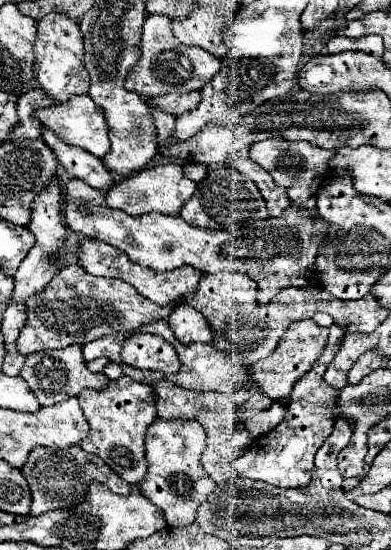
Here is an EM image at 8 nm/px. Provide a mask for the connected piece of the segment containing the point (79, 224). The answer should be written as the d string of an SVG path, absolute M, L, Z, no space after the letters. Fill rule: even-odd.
M73 177L63 187L65 203L63 217L71 231L81 233L91 239L105 241L121 249L133 263L149 267L153 271L171 271L181 265L193 265L203 273L221 273L221 271L239 271L255 279L261 295L261 303L267 303L283 287L305 287L295 281L301 273L315 271L317 247L323 241L323 223L317 221L299 205L291 205L283 211L281 217L269 217L255 221L253 225L241 229L201 229L189 225L179 215L161 215L149 213L131 217L123 211L111 209L105 203L105 193L89 187L83 179Z

